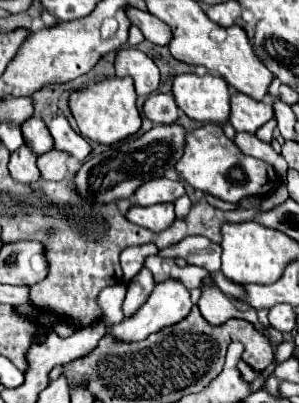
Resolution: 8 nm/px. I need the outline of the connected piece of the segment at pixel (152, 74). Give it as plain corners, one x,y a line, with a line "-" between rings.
120,49
116,55
116,77
132,77
138,95
150,95
160,85
156,63
138,49

